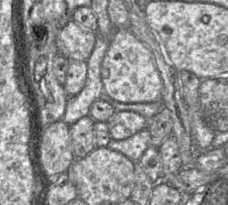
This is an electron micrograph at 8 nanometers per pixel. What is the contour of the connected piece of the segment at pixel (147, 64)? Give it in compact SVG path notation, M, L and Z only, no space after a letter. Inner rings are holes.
M118 28L101 63L103 92L121 103L161 102L162 82L152 52L128 29Z

